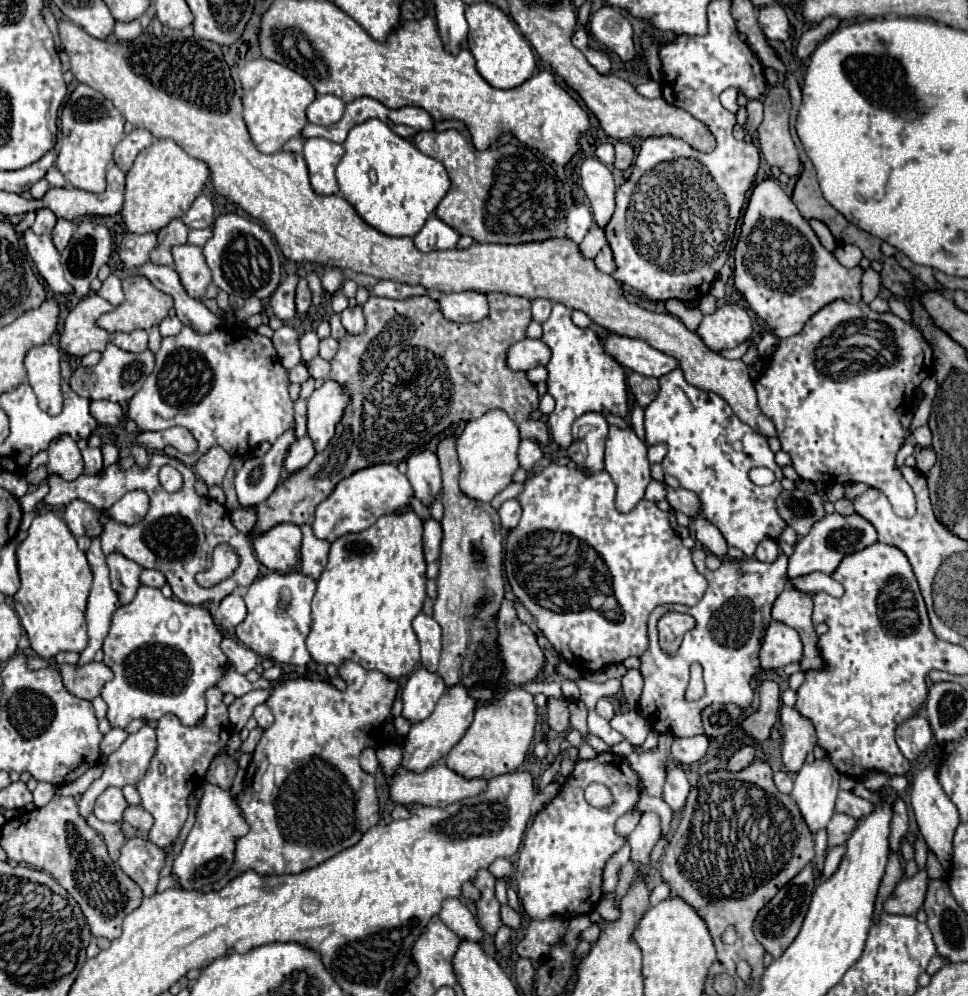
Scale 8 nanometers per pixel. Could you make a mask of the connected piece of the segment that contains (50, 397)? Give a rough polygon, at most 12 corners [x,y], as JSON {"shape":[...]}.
{"shape":[[53,344],[25,356],[39,408],[51,416],[63,408],[59,362]]}

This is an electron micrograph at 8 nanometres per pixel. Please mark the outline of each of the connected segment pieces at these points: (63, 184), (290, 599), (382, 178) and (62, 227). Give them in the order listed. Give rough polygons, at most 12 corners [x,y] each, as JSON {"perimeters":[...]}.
{"perimeters":[[[49,168],[47,182],[53,188],[69,188],[69,182],[55,168]],[[269,572],[245,596],[235,628],[261,658],[311,660],[315,582]],[[381,120],[355,126],[341,194],[387,236],[415,236],[445,166]],[[57,220],[53,244],[59,252],[73,236],[71,220]]]}

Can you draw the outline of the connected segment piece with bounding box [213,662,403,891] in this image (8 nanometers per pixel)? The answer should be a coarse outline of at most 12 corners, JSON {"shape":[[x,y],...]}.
{"shape":[[279,682],[246,769],[221,890],[355,846],[379,822],[367,746],[397,682]]}

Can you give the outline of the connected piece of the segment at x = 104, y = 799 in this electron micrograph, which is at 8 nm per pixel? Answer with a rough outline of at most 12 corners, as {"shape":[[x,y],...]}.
{"shape":[[107,788],[93,814],[103,822],[121,822],[127,800],[121,788]]}

